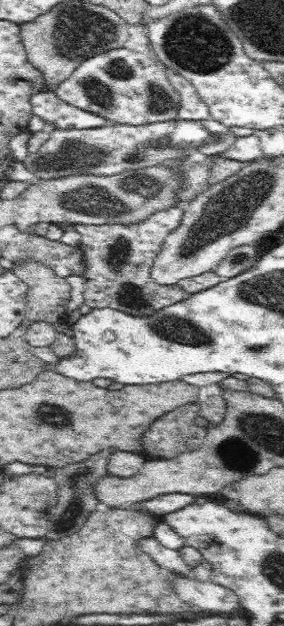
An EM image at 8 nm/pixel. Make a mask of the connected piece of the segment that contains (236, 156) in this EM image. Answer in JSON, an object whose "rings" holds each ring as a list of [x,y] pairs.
{"rings":[[[241,126],[228,127],[237,137],[226,148],[223,158],[247,163],[262,156],[263,149],[260,145],[260,138],[256,134],[257,130],[251,130],[251,128],[243,128]]]}

